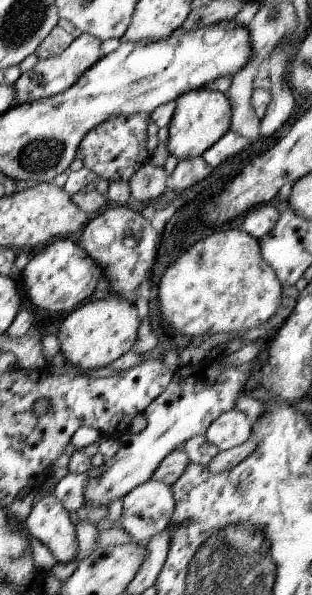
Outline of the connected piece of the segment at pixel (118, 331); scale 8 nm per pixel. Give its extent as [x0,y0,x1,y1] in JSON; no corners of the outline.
[56,294,141,370]

